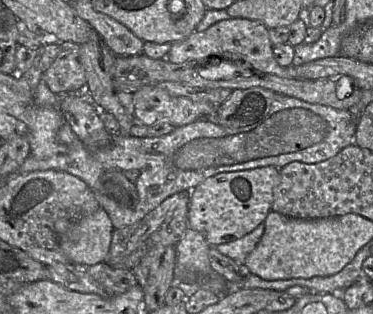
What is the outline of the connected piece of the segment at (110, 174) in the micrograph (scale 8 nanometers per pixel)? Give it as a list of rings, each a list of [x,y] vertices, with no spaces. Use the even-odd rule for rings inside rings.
[[[276,93],[267,113],[256,123],[246,127],[228,128],[217,124],[213,119],[199,119],[159,137],[112,136],[111,144],[98,150],[87,149],[65,121],[57,136],[58,141],[66,147],[66,151],[47,159],[37,159],[29,155],[16,173],[27,174],[52,169],[82,179],[93,192],[101,208],[109,215],[113,228],[119,229],[138,222],[167,197],[179,192],[190,193],[205,179],[219,173],[265,166],[281,169],[294,161],[306,164],[325,161],[343,148],[354,144],[356,125],[357,119],[351,110],[337,110],[329,106],[311,104],[279,93]]]

